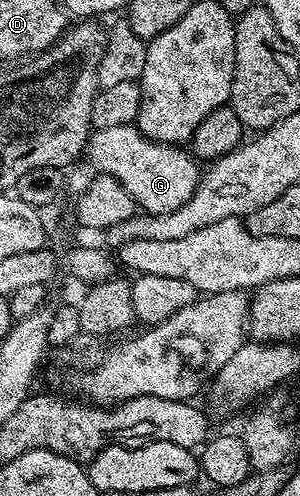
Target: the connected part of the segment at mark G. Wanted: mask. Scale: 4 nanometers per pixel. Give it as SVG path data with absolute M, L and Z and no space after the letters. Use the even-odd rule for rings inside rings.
M132 125L94 130L86 139L84 158L97 173L115 178L145 213L170 214L185 204L198 186L199 163L184 151L177 146L154 142L144 137L137 125Z

